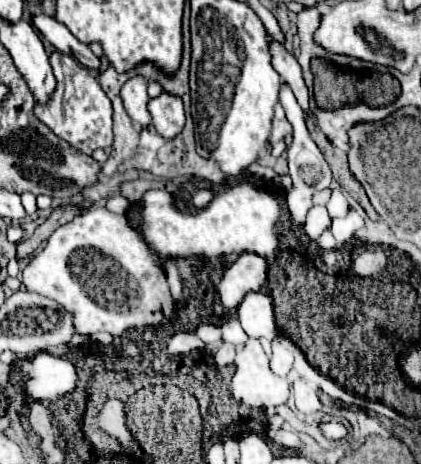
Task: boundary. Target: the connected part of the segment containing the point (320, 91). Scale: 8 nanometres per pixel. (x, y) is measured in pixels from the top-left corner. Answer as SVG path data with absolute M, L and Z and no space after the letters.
M314 58L312 60L312 74L314 74L314 100L322 110L336 110L344 104L354 104L358 100L366 102L372 108L380 108L384 104L392 104L400 96L400 82L390 74L390 82L384 80L358 80L354 72L340 72L332 68L328 62Z

